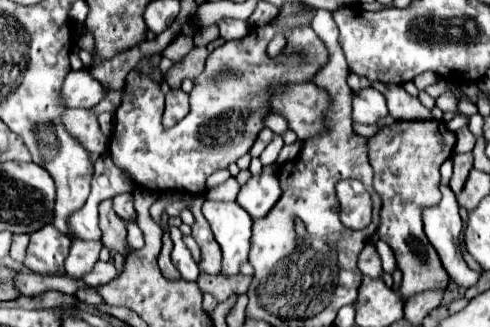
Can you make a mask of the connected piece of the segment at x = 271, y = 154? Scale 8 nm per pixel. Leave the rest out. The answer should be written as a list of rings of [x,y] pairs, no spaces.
[[[274,134],[272,142],[270,142],[270,144],[264,148],[264,152],[260,154],[260,160],[262,160],[262,164],[264,164],[264,166],[270,166],[270,164],[274,164],[274,162],[276,162],[276,158],[278,158],[278,154],[280,154],[280,150],[282,150],[282,146],[284,146],[282,138],[280,138],[278,134]]]

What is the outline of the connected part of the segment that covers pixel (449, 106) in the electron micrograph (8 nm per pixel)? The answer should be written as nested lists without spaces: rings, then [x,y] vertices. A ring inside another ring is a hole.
[[[444,92],[444,96],[440,96],[436,100],[436,106],[442,110],[442,112],[456,112],[458,110],[458,100],[450,94],[450,92]]]

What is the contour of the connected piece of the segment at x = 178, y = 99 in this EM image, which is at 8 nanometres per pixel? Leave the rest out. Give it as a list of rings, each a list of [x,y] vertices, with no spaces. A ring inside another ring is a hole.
[[[170,90],[166,94],[166,112],[164,112],[164,126],[170,128],[178,124],[190,110],[190,100],[188,94],[182,90]]]

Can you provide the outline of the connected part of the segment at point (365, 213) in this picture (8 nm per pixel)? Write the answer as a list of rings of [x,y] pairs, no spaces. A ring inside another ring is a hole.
[[[340,180],[336,184],[336,194],[340,202],[340,220],[350,230],[362,230],[372,218],[372,200],[368,190],[358,180]]]

